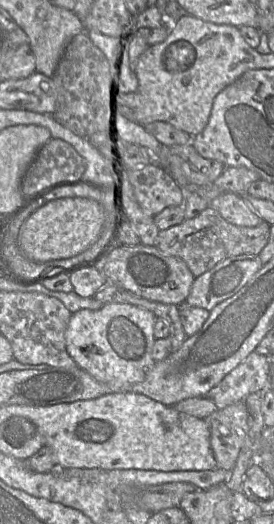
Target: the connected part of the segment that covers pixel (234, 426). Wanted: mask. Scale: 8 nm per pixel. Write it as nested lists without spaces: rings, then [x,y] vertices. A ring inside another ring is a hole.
[[[244,401],[236,402],[204,419],[210,431],[210,444],[221,470],[232,471],[242,447],[249,441],[249,412]]]

